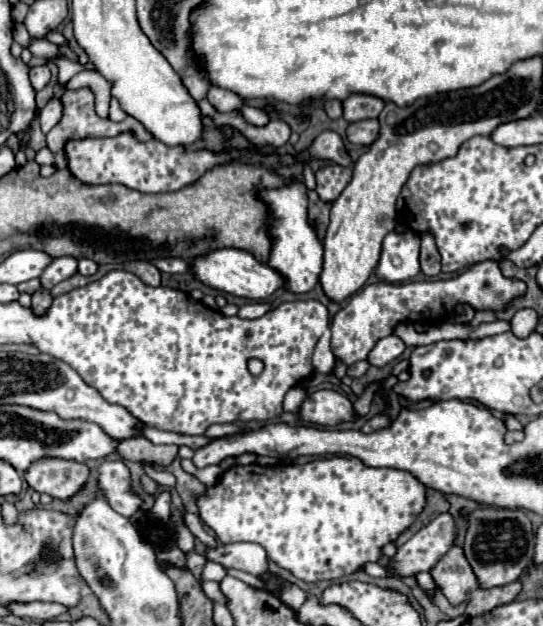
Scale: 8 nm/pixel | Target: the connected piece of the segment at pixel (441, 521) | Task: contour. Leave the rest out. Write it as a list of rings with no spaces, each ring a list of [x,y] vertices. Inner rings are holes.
[[[439,514],[431,524],[423,526],[409,542],[399,546],[393,566],[401,576],[429,572],[431,566],[451,548],[455,540],[455,522],[449,514]]]

